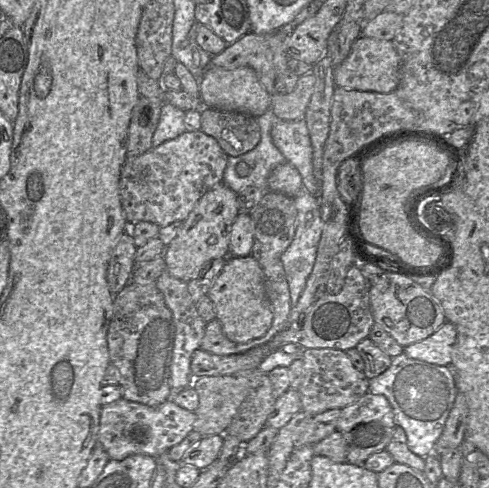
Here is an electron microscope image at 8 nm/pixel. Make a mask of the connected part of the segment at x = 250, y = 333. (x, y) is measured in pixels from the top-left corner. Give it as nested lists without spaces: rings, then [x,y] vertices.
[[[252,255],[230,258],[207,295],[214,304],[216,319],[230,341],[246,343],[263,337],[270,329],[273,311],[265,290],[264,273]]]

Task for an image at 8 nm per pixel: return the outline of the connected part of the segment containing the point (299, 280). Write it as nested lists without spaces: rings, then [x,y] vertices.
[[[306,192],[305,194],[294,198],[294,203],[297,209],[295,236],[290,246],[281,256],[281,261],[289,285],[291,307],[294,307],[298,303],[298,300],[306,287],[308,277],[313,270],[323,229],[319,198],[317,195]]]

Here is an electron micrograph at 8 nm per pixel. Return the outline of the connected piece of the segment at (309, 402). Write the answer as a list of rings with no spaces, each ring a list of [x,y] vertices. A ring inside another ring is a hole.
[[[332,348],[306,349],[303,358],[303,380],[298,389],[302,411],[315,416],[330,409],[342,409],[369,392],[369,379],[354,367],[345,351]]]

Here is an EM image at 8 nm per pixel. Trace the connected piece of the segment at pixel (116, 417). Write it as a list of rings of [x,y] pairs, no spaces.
[[[122,397],[102,405],[97,444],[112,460],[123,460],[136,454],[157,458],[180,443],[194,429],[195,420],[195,412],[178,406],[172,399],[150,407]]]

